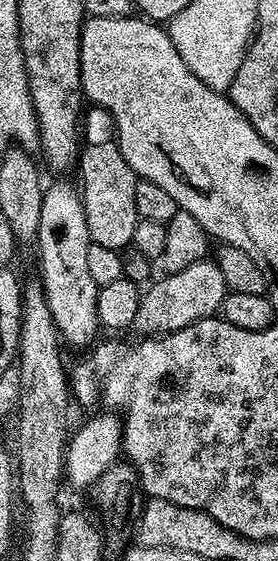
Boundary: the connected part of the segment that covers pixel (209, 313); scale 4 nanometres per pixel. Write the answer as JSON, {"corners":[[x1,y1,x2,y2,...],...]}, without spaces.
{"corners":[[203,260,196,264,188,264,188,268,184,268,175,274,166,274,162,276,159,282,157,280,151,281,145,287,140,300,140,308,136,308,136,320,133,329,139,330,137,333,142,336,157,336,168,334,171,330,188,328,188,324,196,324,205,318,215,317,221,311,222,302,226,299,227,293,224,284,224,272,220,272,217,261]]}

